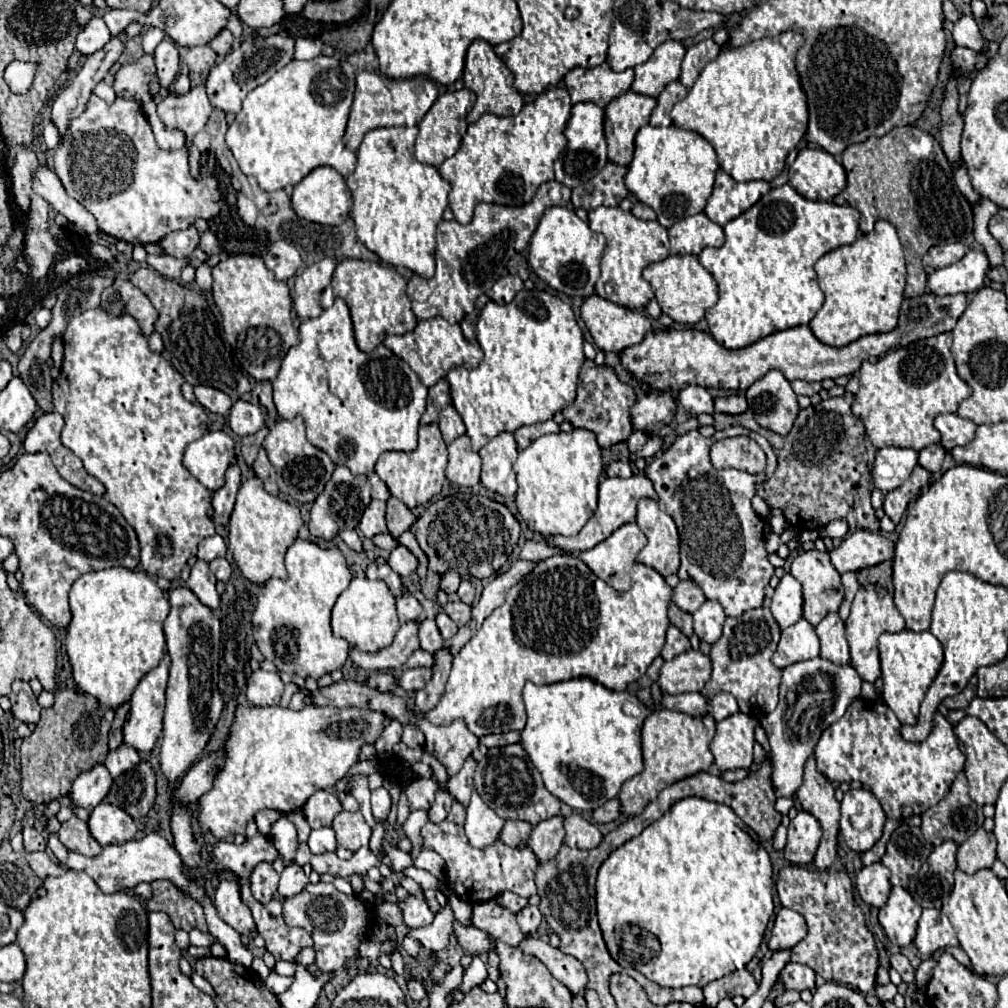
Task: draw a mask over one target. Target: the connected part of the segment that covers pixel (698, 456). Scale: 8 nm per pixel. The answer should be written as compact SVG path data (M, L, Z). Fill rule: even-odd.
M729 427L717 431L713 437L703 437L699 431L687 431L675 437L673 445L647 465L645 475L653 483L659 507L673 517L681 537L681 567L679 579L695 581L707 599L723 605L727 617L739 617L749 609L763 605L765 587L773 577L775 567L767 559L765 527L767 523L755 513L751 499L755 487L767 481L777 469L777 459L767 443L755 431L745 427ZM747 435L759 443L767 455L765 471L749 475L739 469L717 469L709 459L709 449L715 441L725 437ZM741 559L741 565L739 565Z

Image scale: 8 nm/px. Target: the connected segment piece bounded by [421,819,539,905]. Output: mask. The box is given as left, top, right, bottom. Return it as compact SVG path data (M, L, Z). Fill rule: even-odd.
M447 819L441 823L427 821L425 827L421 829L421 837L423 837L421 849L431 849L445 859L445 879L451 891L459 899L467 901L469 905L497 899L505 891L511 891L521 897L531 897L537 893L533 879L535 879L535 869L539 867L539 863L533 857L533 853L529 853L527 847L519 851L515 847L505 845L501 837L497 837L485 849L475 849L469 845L463 825L455 825Z

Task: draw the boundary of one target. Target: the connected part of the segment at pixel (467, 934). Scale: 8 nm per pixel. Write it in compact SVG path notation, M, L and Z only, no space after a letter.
M458 921L453 922L453 931L457 935L457 941L459 945L473 953L473 955L479 955L483 951L491 951L495 945L489 941L487 933L481 931L481 929L475 929L475 927L463 927Z

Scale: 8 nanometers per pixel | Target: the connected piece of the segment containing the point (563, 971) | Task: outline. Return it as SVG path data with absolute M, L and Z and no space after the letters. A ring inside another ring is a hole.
M525 939L519 949L527 955L535 955L537 959L541 959L547 969L551 971L551 975L555 979L559 979L571 993L583 993L585 991L585 983L587 983L587 977L585 977L585 969L583 965L571 957L571 955L565 955L563 951L551 947L549 943L541 941L541 939Z

